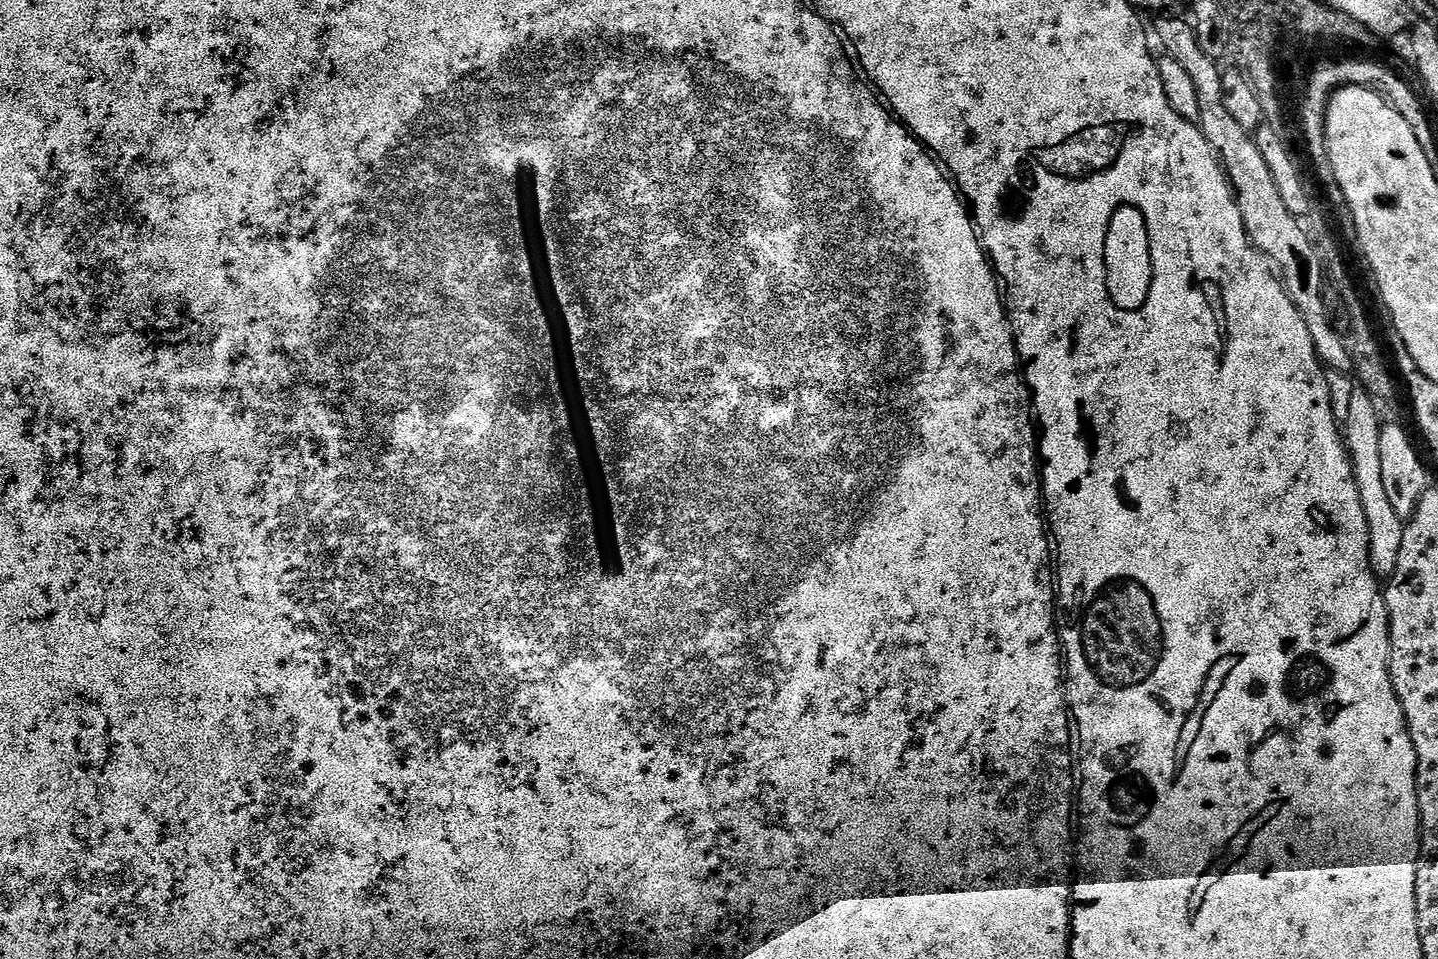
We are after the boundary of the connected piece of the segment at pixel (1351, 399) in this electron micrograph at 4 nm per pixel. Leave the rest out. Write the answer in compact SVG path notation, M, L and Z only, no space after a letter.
M1360 386L1354 387L1348 396L1348 409L1342 412L1342 439L1348 450L1348 458L1352 462L1352 479L1362 502L1362 510L1368 523L1368 562L1370 571L1377 578L1387 578L1394 574L1398 566L1398 550L1402 546L1405 521L1394 514L1394 506L1390 506L1390 498L1386 498L1386 490L1382 483L1382 457L1378 451L1378 438L1382 427L1382 419L1376 413L1378 404Z

